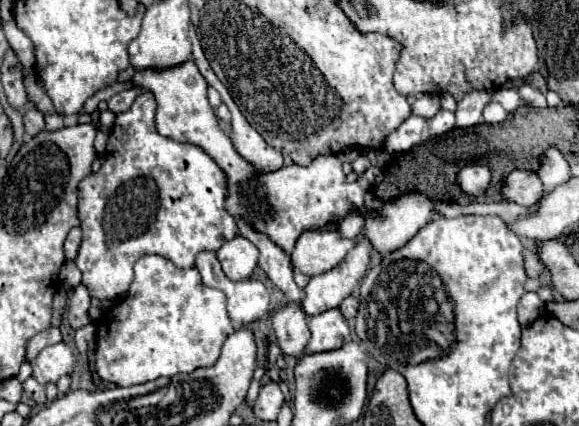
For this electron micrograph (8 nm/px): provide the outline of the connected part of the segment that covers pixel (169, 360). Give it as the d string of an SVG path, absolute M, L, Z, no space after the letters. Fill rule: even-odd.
M144 255L134 265L134 281L126 299L102 313L102 317L96 321L96 331L96 373L108 383L128 387L158 377L172 377L176 373L192 373L198 367L212 365L234 327L226 311L224 293L220 289L206 287L198 269L180 269L160 255Z

